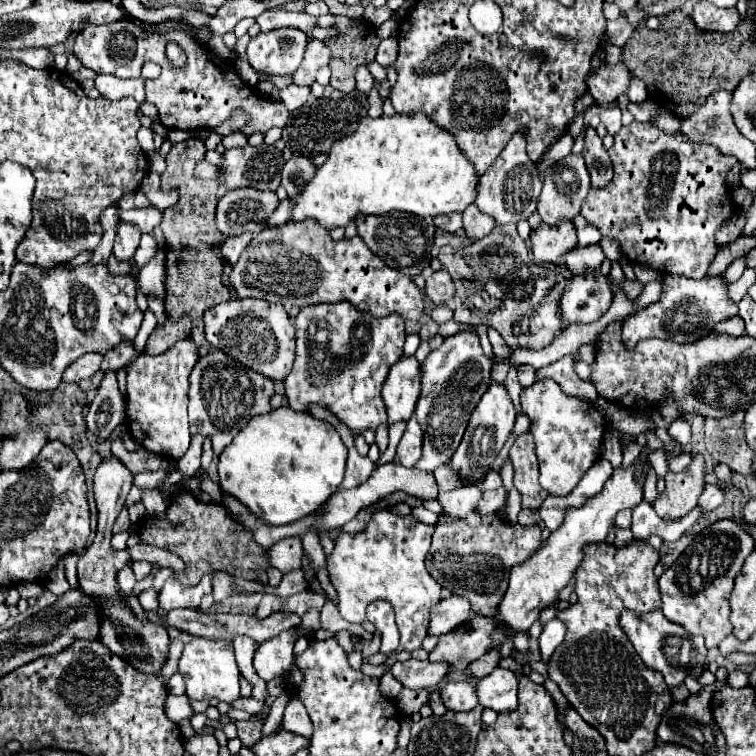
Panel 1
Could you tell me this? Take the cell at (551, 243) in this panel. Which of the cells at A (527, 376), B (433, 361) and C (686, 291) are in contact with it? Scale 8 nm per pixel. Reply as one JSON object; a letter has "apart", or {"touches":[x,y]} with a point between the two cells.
{"A":"apart","B":"apart","C":"apart"}

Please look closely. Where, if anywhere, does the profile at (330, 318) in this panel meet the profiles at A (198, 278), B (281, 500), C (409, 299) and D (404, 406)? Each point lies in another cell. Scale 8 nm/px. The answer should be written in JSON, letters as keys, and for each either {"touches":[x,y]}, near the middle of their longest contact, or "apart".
{"A":"apart","B":{"touches":[295,410]},"C":{"touches":[355,308]},"D":{"touches":[381,389]}}

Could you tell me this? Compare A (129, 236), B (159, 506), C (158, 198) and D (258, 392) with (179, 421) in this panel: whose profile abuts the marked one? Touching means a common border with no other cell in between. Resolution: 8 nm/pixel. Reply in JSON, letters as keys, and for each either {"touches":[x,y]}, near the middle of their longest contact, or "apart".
{"A":"apart","B":"apart","C":"apart","D":{"touches":[188,397]}}

